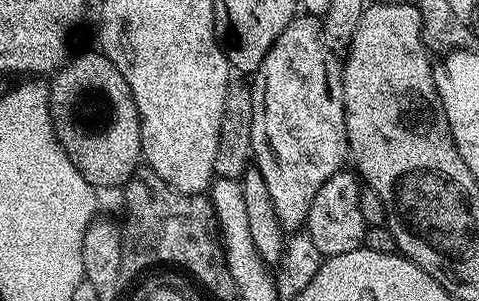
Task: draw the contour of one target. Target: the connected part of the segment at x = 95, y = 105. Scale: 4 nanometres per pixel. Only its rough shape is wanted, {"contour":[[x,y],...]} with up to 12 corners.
{"contour":[[104,52],[49,84],[53,129],[98,190],[143,160],[131,86]]}

